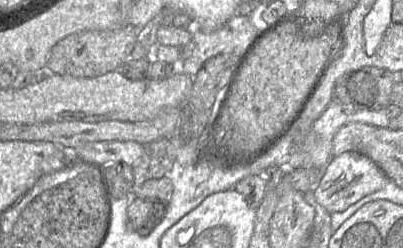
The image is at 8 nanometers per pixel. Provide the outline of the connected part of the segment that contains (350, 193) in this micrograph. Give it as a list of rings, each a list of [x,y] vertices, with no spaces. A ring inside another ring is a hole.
[[[344,152],[333,157],[327,165],[313,194],[316,202],[328,212],[341,212],[366,195],[383,188],[387,181],[384,172],[370,158],[358,152]]]

